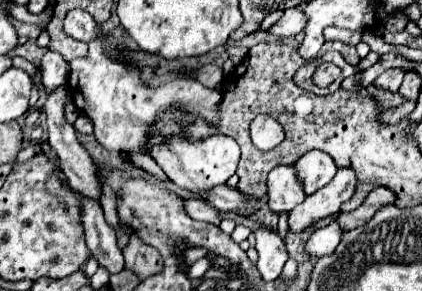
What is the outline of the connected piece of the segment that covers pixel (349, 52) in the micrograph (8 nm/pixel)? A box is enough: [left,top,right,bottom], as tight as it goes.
[321,41,360,65]

